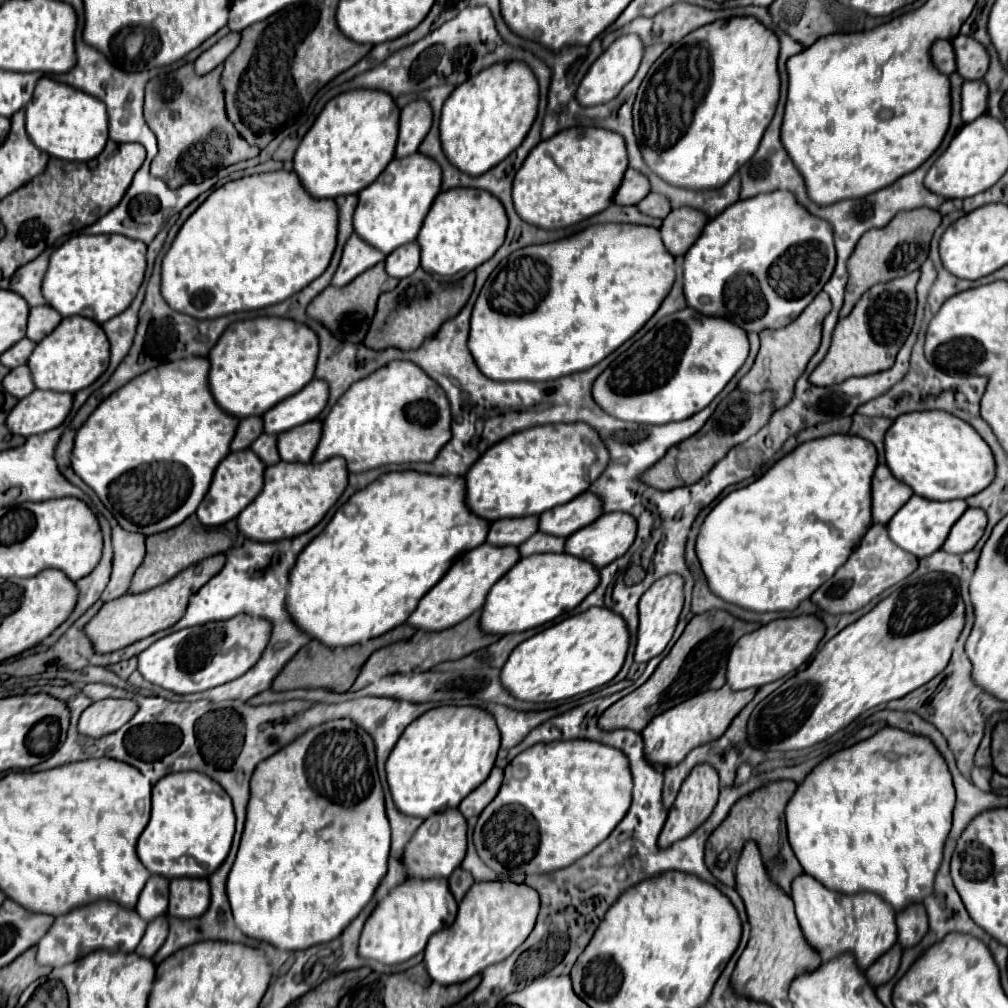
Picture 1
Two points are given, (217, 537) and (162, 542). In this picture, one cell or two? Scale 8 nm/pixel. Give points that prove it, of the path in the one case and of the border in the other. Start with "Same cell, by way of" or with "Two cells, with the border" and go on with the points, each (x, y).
Same cell, by way of (190, 541)

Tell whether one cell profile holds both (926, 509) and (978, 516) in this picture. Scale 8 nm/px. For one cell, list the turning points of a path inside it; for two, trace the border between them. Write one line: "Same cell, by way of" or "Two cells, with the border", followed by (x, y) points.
Two cells, with the border (942, 549), (950, 530), (954, 527), (954, 524), (957, 524), (957, 521), (969, 507)

